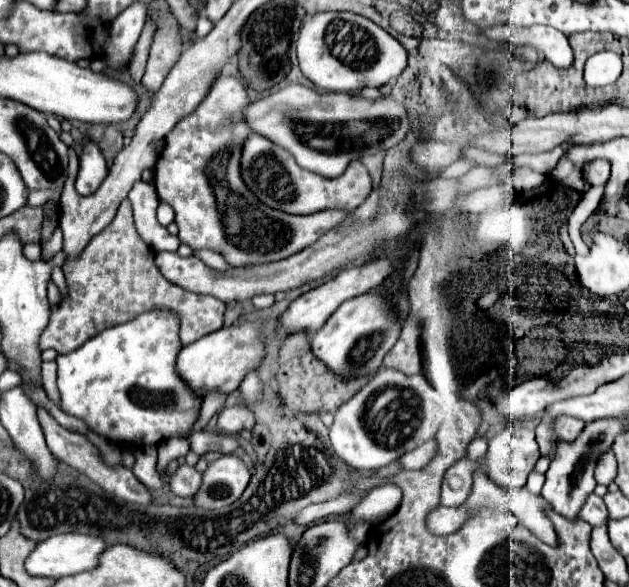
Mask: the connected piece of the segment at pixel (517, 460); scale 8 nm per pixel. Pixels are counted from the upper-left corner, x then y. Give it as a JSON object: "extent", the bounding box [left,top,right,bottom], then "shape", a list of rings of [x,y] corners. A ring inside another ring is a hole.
{"extent":[486,424,540,488],"shape":[[[516,424],[490,438],[486,464],[490,478],[502,488],[522,488],[538,462],[540,452],[534,432]],[[524,476],[524,478],[522,478]]]}

